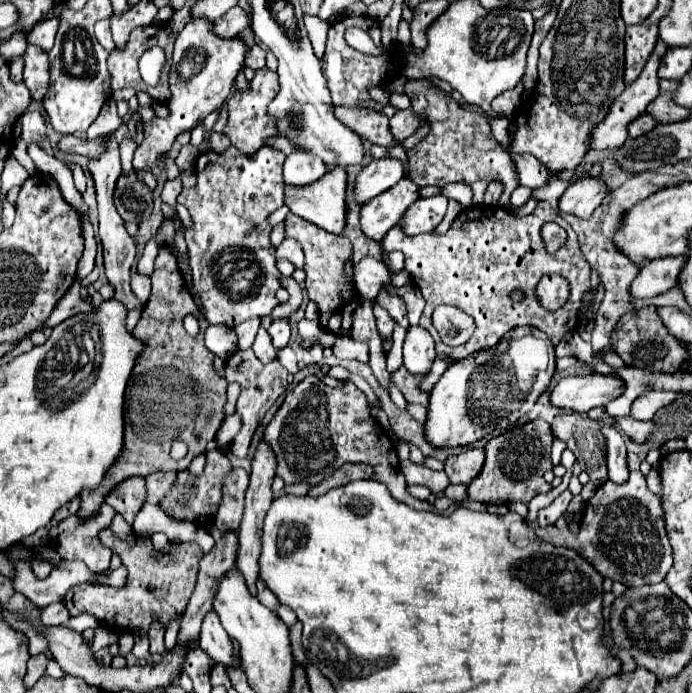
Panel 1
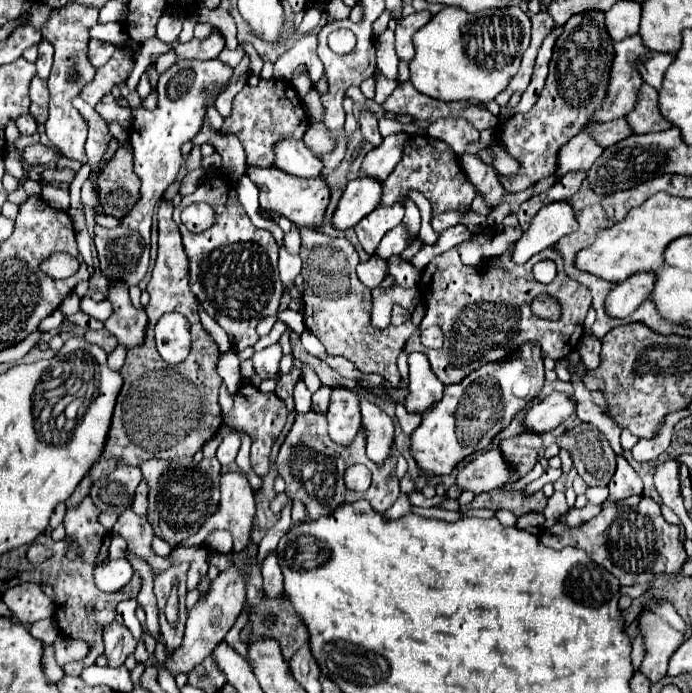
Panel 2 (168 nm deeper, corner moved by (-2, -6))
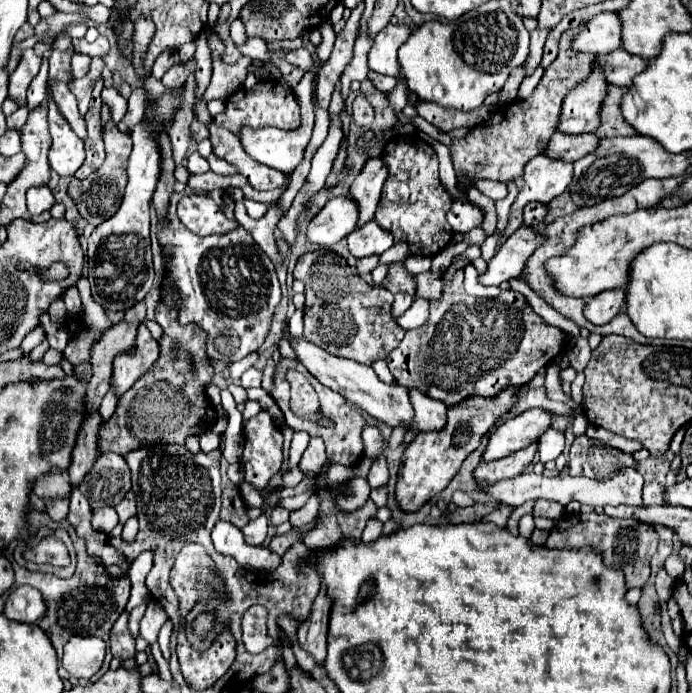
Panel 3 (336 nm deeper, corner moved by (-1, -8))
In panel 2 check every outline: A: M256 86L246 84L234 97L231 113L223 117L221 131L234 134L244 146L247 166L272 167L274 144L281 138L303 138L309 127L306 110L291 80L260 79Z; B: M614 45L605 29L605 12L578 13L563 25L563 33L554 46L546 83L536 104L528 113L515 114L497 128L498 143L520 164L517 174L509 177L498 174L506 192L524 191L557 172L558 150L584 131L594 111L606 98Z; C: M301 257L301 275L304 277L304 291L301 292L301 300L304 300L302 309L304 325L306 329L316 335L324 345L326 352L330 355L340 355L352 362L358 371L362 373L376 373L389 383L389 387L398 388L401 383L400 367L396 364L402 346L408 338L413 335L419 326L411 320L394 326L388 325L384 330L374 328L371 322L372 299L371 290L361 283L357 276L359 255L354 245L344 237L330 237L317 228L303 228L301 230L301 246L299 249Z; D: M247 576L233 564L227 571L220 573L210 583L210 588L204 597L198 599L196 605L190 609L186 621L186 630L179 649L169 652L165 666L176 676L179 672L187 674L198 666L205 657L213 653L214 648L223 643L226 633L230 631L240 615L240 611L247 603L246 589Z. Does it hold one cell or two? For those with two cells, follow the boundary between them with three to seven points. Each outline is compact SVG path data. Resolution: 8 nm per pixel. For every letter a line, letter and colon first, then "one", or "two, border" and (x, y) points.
A: one
B: one
C: one
D: one

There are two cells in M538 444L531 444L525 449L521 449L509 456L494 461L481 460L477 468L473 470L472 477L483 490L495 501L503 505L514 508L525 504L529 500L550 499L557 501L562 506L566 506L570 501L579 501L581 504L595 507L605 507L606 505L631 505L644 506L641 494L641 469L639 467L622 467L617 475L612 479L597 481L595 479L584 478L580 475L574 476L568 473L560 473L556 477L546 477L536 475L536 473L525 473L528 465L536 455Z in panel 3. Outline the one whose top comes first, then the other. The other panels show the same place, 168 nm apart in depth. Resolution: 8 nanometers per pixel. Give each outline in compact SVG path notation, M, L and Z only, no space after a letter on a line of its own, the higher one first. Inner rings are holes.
M531 444L509 456L494 461L481 460L473 470L472 477L481 487L495 485L504 479L517 477L527 469L536 455L538 444Z
M622 467L617 475L612 479L597 481L595 479L584 478L580 475L574 476L568 473L560 473L556 477L546 477L536 475L536 473L525 473L504 479L495 485L484 486L483 490L495 501L503 505L513 506L514 508L525 504L529 500L550 499L557 501L562 506L566 506L570 501L579 501L581 504L595 507L605 507L606 505L631 505L644 506L641 494L641 469L639 467Z

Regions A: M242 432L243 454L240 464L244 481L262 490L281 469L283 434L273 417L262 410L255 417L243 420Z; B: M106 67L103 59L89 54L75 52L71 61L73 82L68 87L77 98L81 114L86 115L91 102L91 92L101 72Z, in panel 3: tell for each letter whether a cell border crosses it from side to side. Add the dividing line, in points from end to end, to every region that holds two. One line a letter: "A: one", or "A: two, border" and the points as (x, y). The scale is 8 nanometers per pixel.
A: one
B: two, border (93, 57), (91, 59), (91, 68), (82, 77), (74, 78)

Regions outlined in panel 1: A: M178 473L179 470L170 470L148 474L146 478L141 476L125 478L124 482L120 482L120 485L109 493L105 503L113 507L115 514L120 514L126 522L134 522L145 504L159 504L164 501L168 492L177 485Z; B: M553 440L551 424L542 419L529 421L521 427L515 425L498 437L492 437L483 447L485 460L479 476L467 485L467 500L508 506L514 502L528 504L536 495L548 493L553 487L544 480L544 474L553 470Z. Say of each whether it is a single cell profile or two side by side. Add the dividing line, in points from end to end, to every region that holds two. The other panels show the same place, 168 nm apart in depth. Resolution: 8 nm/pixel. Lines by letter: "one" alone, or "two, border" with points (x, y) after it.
A: two, border (145, 478), (146, 495), (144, 499), (147, 503)
B: one

